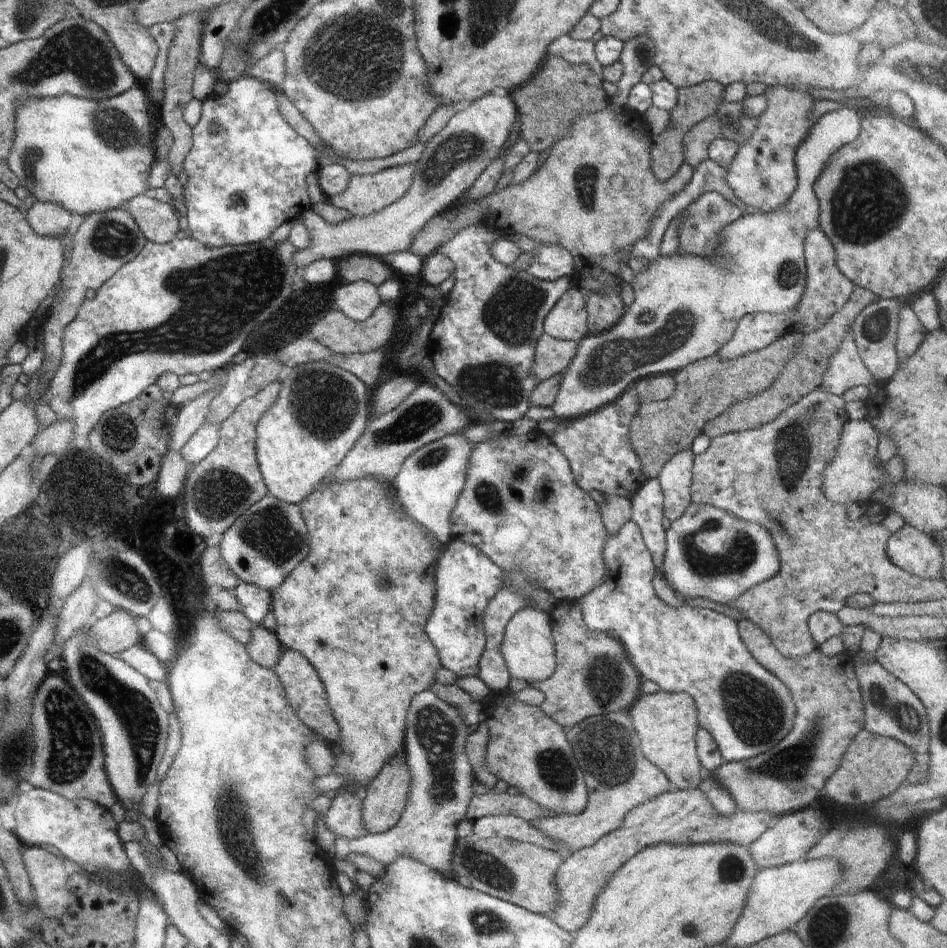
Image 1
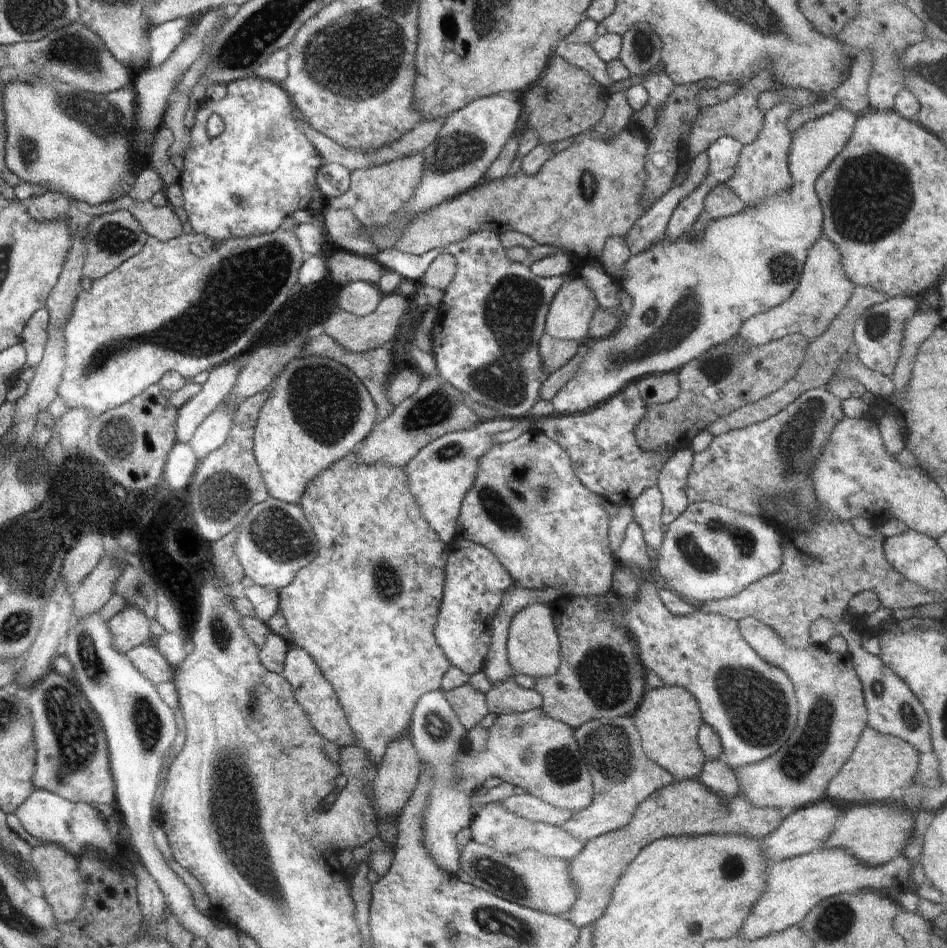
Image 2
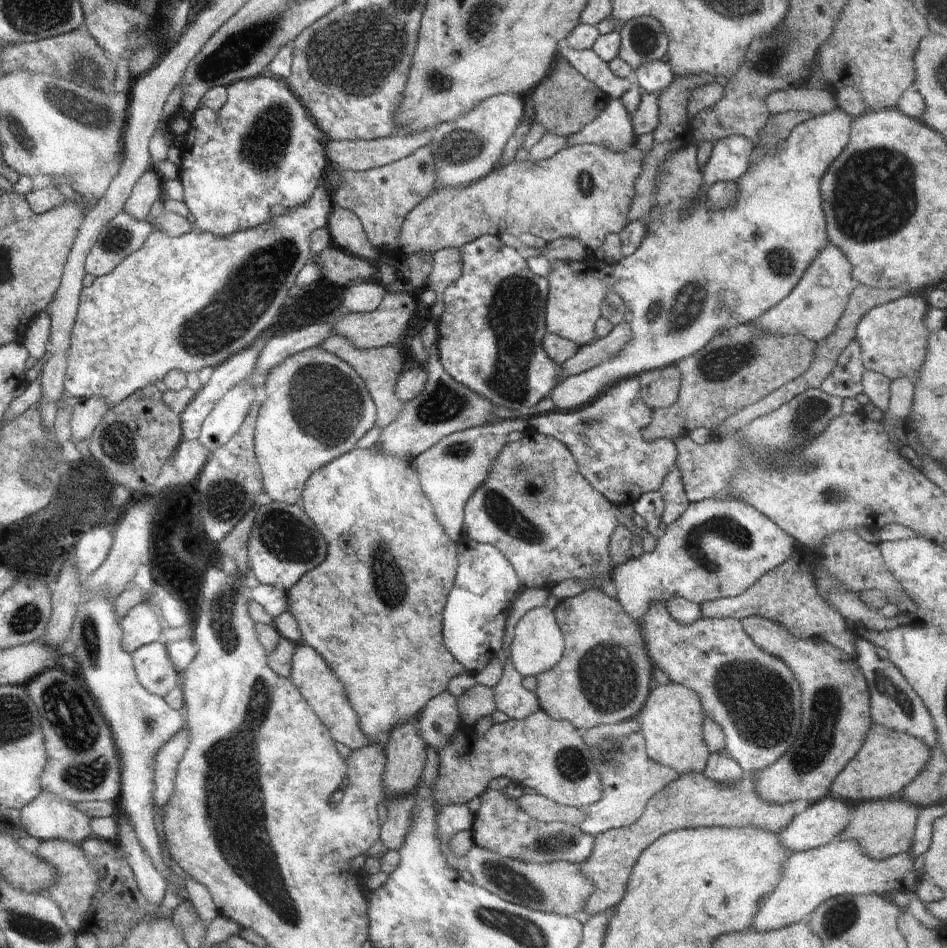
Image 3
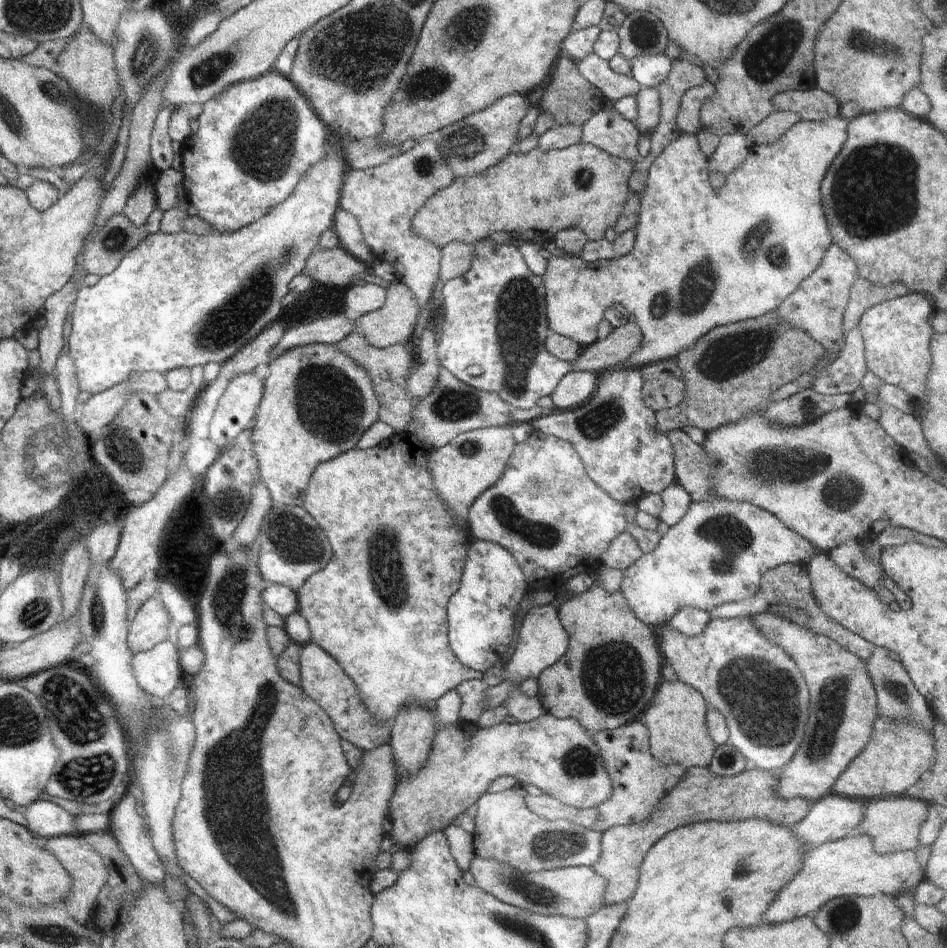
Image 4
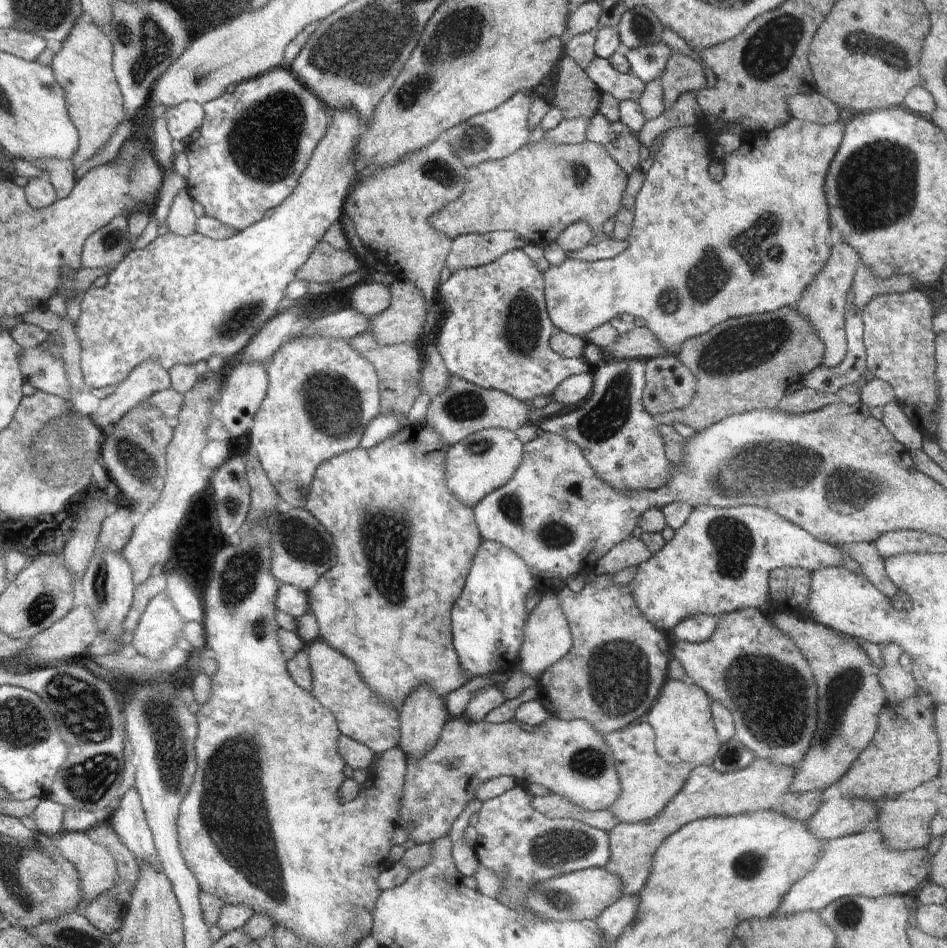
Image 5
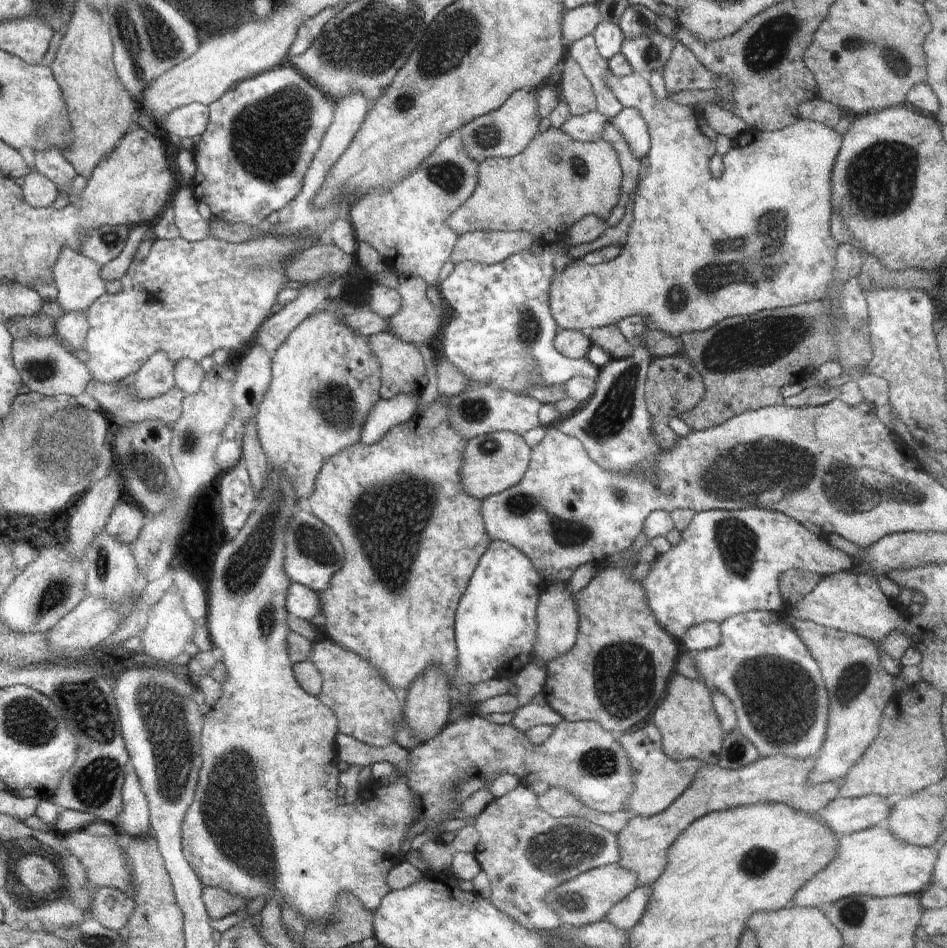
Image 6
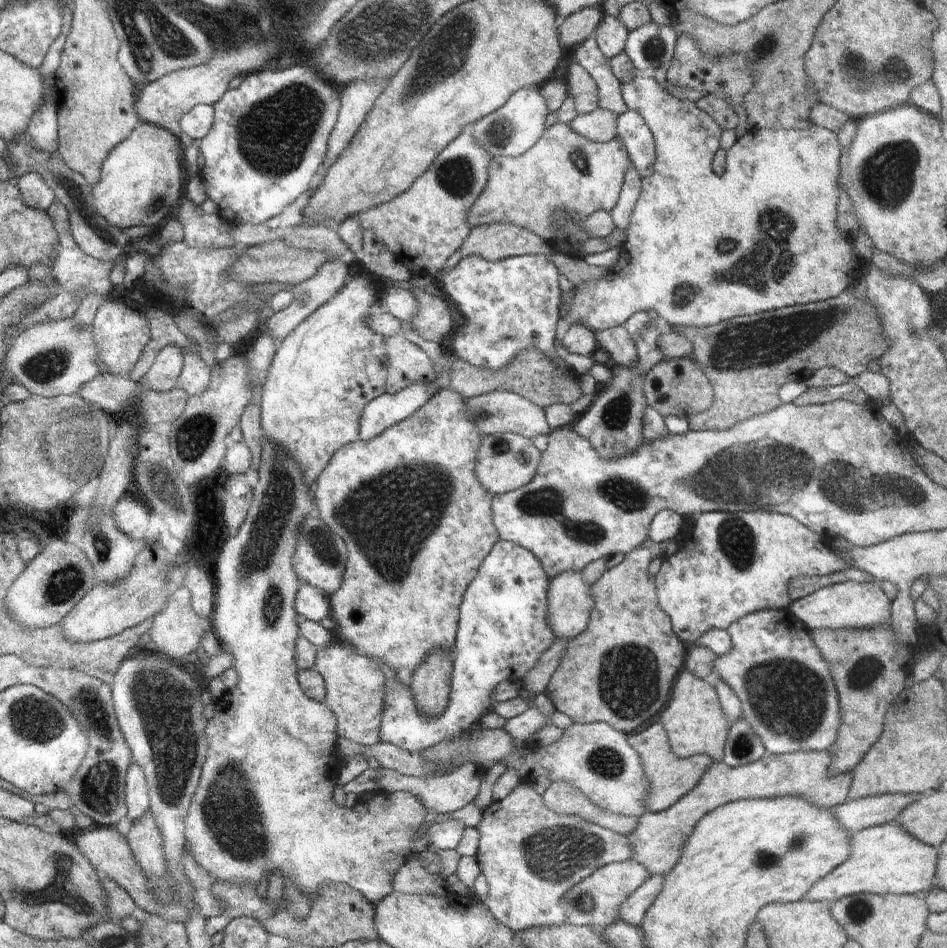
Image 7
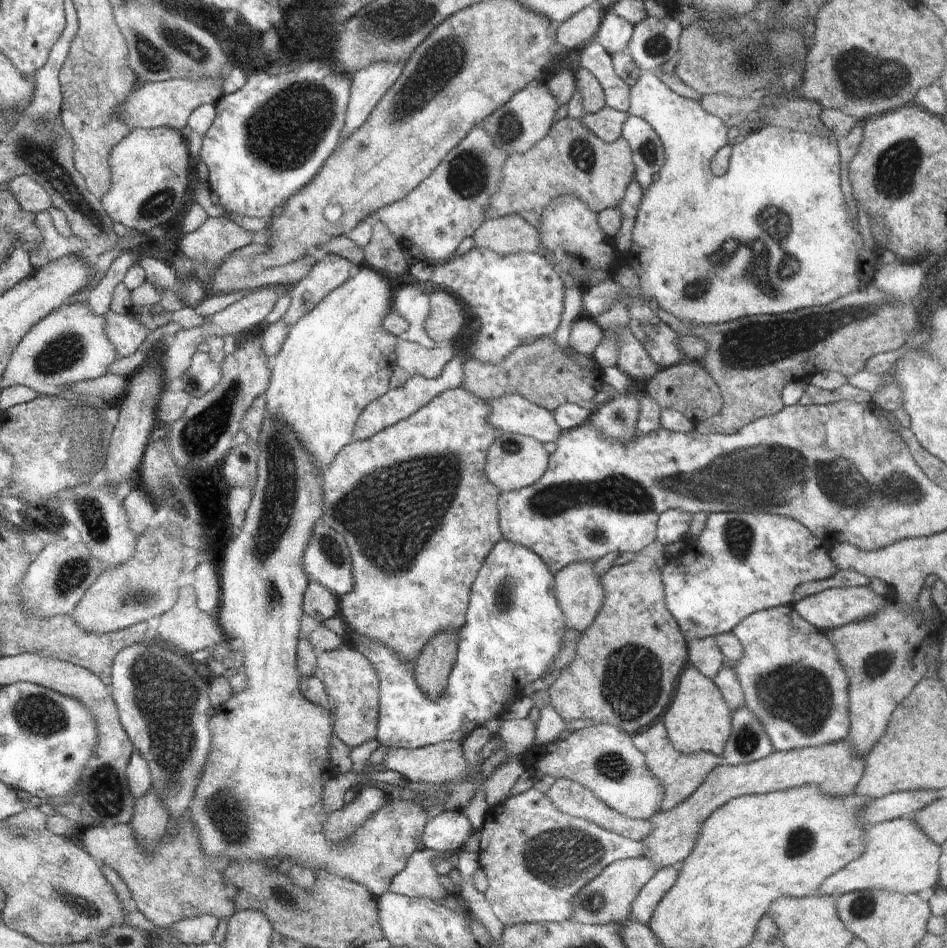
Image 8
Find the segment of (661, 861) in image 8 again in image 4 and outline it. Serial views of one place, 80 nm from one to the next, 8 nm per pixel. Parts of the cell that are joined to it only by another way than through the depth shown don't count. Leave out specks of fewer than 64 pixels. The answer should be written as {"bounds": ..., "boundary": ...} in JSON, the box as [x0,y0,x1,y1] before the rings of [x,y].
{"bounds":[592,766,812,905],"boundary":[[[750,766],[738,774],[721,777],[708,768],[690,767],[680,782],[660,799],[652,814],[640,824],[618,825],[602,831],[600,860],[592,867],[597,875],[606,879],[605,905],[626,903],[636,892],[640,867],[656,841],[665,834],[684,825],[706,821],[741,821],[768,819],[787,827],[799,823],[808,814],[812,801],[804,797],[780,798],[775,793],[777,774]]]}

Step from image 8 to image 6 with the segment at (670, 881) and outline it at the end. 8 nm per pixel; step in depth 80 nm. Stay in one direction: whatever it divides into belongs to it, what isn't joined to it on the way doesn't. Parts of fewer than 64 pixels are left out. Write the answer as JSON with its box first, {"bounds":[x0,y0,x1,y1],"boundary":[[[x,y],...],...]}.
{"bounds":[606,885,652,931],"boundary":[[[642,885],[636,887],[626,898],[617,902],[607,914],[606,921],[622,930],[629,931],[633,926],[639,923],[648,904],[652,885]]]}

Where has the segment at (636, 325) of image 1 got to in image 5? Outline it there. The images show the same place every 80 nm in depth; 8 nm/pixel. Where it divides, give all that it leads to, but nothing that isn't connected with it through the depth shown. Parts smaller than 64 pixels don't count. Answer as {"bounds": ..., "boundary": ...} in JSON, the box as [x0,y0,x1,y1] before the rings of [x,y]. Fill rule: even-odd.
{"bounds":[543,116,845,409],"boundary":[[[792,116],[787,123],[774,130],[759,130],[755,132],[752,140],[741,142],[739,149],[731,152],[722,160],[724,178],[719,181],[712,180],[708,174],[708,163],[716,159],[714,146],[717,136],[715,128],[710,122],[701,118],[692,126],[672,127],[658,135],[648,148],[649,152],[653,153],[653,161],[635,198],[635,217],[627,238],[628,248],[613,259],[602,259],[589,263],[567,258],[564,263],[549,266],[545,270],[543,274],[545,301],[548,314],[555,324],[556,330],[585,338],[588,332],[610,322],[618,315],[632,315],[642,318],[648,324],[648,330],[653,332],[655,338],[660,341],[664,354],[673,354],[685,340],[707,333],[726,319],[767,313],[795,305],[803,298],[804,291],[811,286],[813,280],[816,280],[820,271],[828,264],[831,255],[833,244],[830,240],[830,220],[828,220],[828,208],[826,208],[826,198],[824,198],[824,178],[826,178],[830,163],[841,145],[845,131],[843,124],[843,121],[838,121],[829,125],[821,125]],[[593,373],[574,374],[554,389],[552,400],[566,404],[567,409],[576,408],[588,398],[592,390],[594,390]]]}

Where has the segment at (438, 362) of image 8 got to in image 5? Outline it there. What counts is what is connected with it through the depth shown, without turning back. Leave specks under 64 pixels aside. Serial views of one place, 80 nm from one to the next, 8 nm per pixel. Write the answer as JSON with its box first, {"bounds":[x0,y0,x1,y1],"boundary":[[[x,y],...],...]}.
{"bounds":[351,331,424,428],"boundary":[[[372,331],[355,336],[351,339],[351,343],[375,366],[379,376],[379,399],[382,412],[398,411],[401,414],[401,428],[404,425],[410,426],[407,413],[412,408],[414,400],[423,392],[420,380],[421,370],[424,368],[424,358],[419,346],[411,343],[383,345],[378,342]]]}

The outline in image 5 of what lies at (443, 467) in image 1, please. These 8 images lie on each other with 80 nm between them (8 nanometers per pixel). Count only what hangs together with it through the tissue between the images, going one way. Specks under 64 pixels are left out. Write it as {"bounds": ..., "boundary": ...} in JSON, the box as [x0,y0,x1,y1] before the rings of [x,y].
{"bounds":[447,429,524,508],"boundary":[[[482,429],[454,443],[447,452],[447,485],[470,508],[486,495],[503,487],[520,468],[524,445],[515,432],[506,429]]]}

